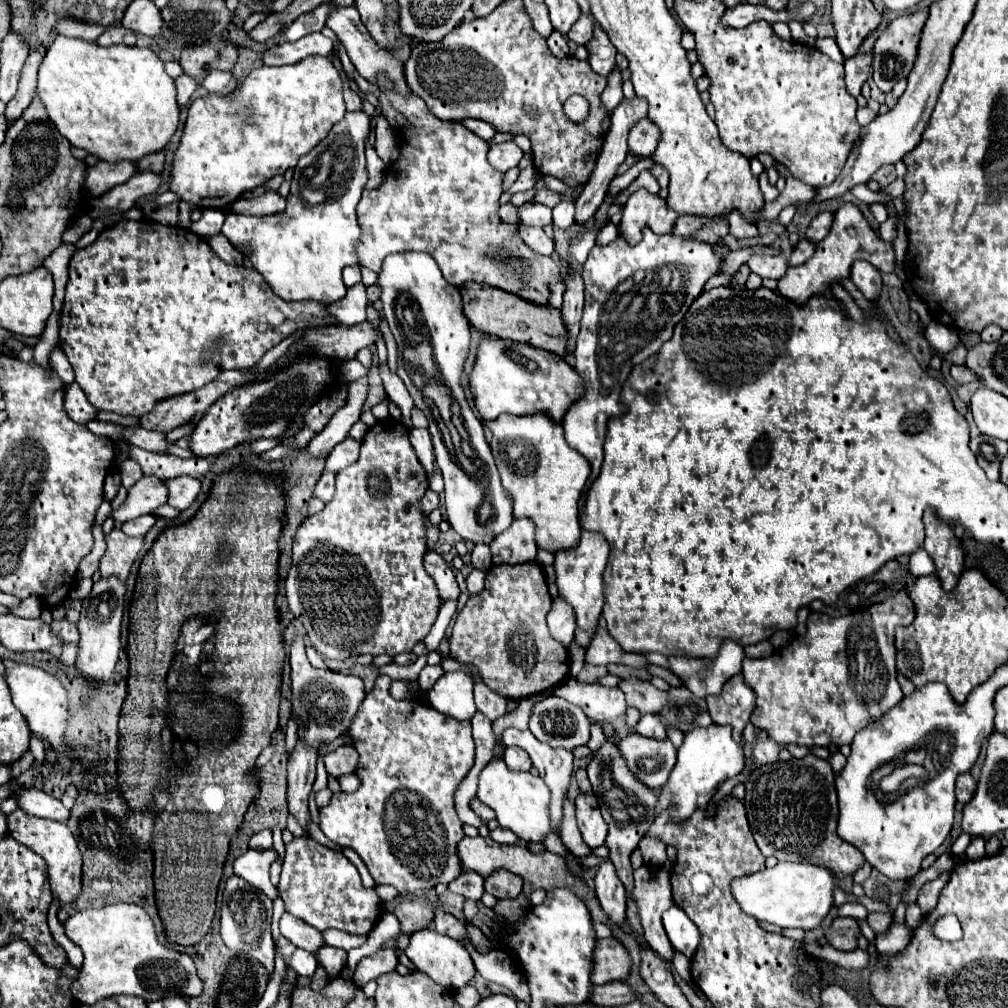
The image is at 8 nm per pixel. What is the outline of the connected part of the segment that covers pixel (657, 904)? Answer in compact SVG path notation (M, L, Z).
M650 866L634 870L632 898L638 904L648 946L654 952L658 952L664 960L672 962L676 950L672 948L662 926L662 914L674 906L670 892L670 872L664 868Z

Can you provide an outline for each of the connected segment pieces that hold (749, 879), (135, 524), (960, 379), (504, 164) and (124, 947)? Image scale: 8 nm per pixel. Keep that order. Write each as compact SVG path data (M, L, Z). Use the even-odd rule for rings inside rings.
M778 862L774 868L766 868L732 880L730 890L740 908L756 920L766 920L780 928L812 930L830 912L832 890L836 886L838 882L828 868L802 862Z
M138 516L122 524L122 532L128 536L144 536L156 524L154 516Z
M952 365L950 374L960 385L978 380L978 377L966 365Z
M502 142L502 144L494 144L488 150L488 162L500 170L506 172L514 166L518 166L518 162L522 160L524 152L514 144L514 142Z
M114 904L76 912L64 922L64 930L84 952L80 976L70 984L70 996L78 1004L92 1006L98 1000L118 994L132 994L150 1002L174 994L174 988L180 996L198 996L202 992L202 980L196 974L192 958L162 946L150 916L136 904Z

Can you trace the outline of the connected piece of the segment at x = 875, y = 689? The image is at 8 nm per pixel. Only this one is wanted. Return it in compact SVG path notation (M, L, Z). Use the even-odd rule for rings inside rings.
M906 588L896 592L892 600L850 616L830 618L812 612L806 634L796 636L790 646L770 658L744 658L742 676L756 692L752 724L768 732L780 746L850 744L856 732L880 720L904 698L896 680L894 630L912 620L914 604Z

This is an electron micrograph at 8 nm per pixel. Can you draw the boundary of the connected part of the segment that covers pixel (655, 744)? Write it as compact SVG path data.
M630 734L618 742L628 770L648 788L662 788L676 764L676 748L670 740L652 740Z

